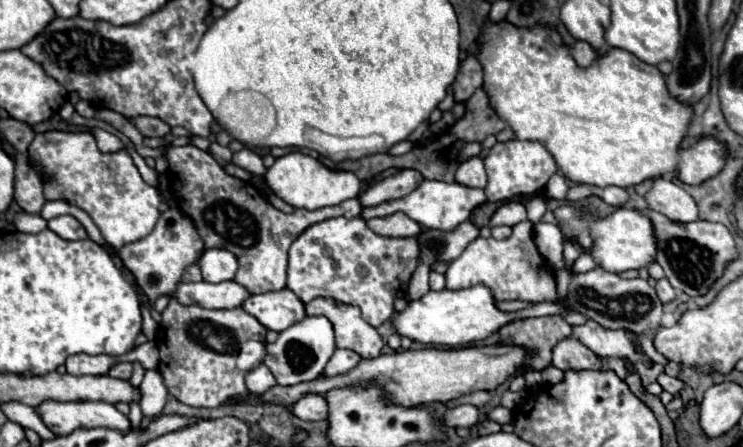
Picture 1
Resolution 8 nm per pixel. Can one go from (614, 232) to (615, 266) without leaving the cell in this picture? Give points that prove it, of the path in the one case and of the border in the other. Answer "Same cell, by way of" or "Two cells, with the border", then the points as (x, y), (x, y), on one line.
Same cell, by way of (611, 249)

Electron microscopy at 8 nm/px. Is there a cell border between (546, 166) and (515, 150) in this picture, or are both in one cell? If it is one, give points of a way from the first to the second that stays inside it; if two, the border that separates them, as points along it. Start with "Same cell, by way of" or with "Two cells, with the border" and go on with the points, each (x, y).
Same cell, by way of (548, 159)

